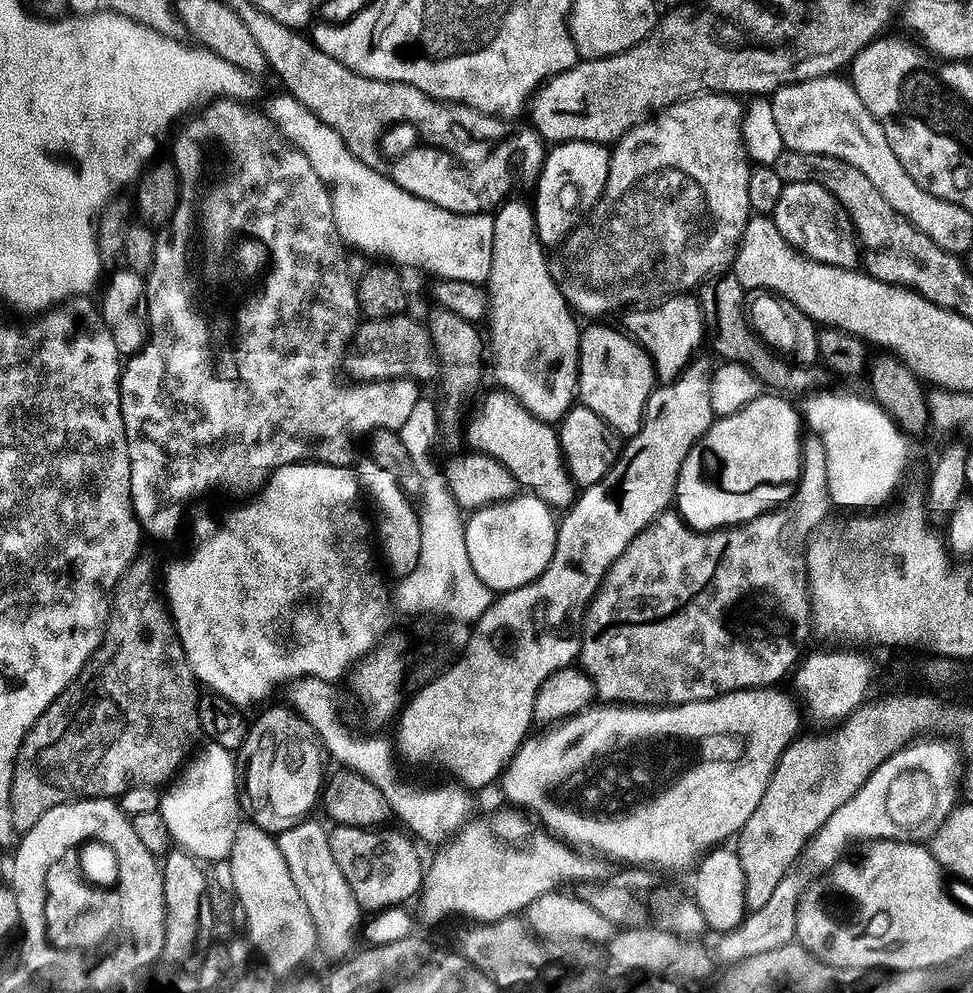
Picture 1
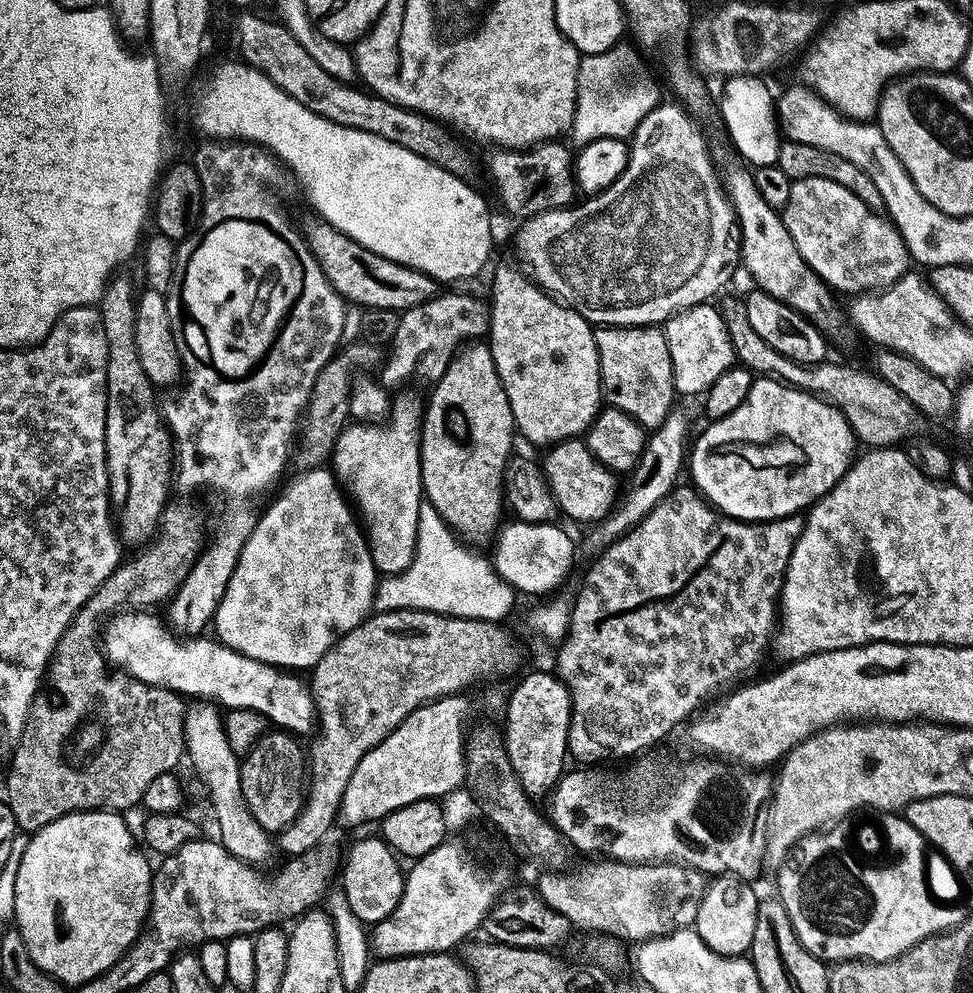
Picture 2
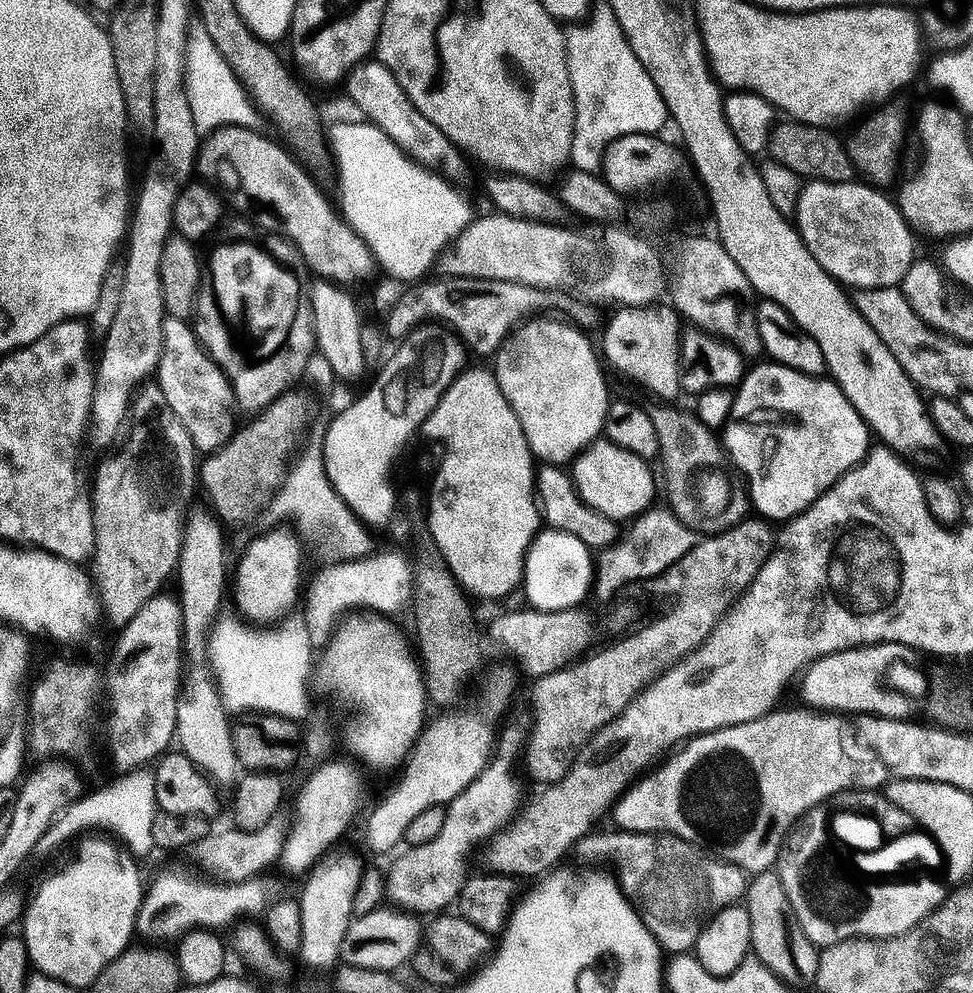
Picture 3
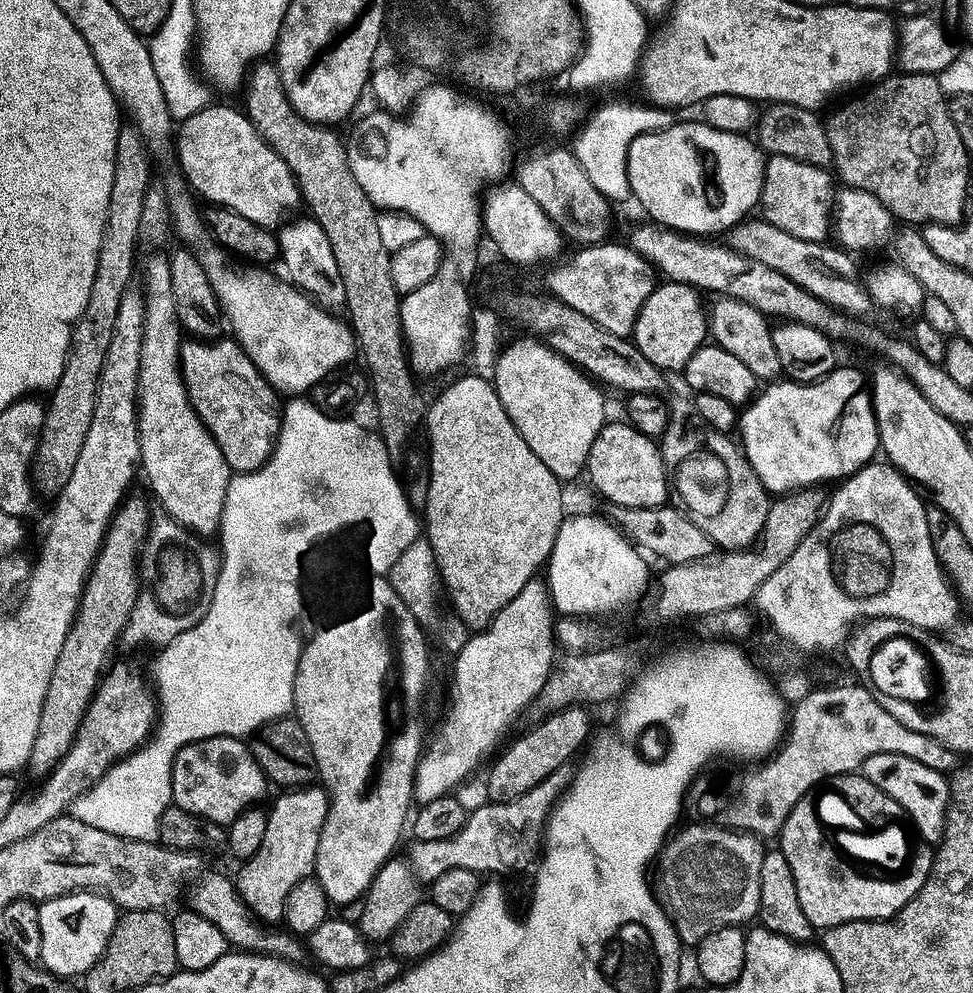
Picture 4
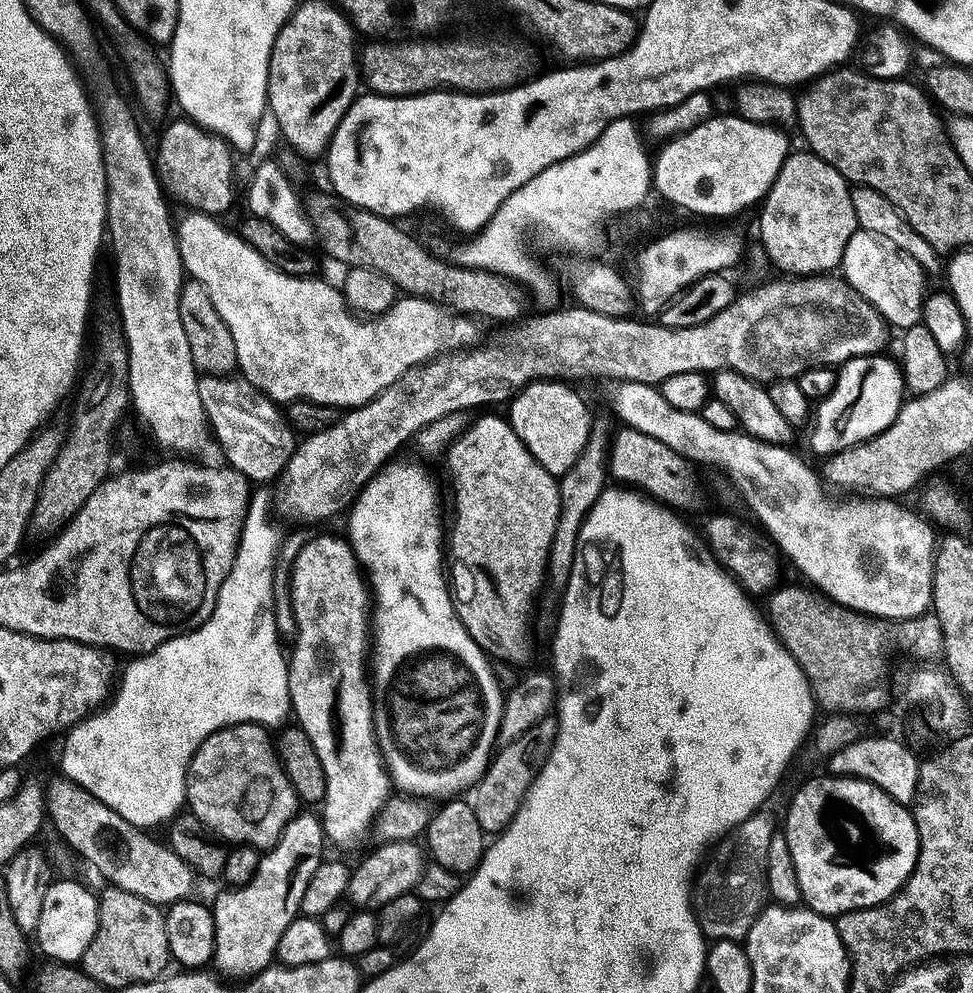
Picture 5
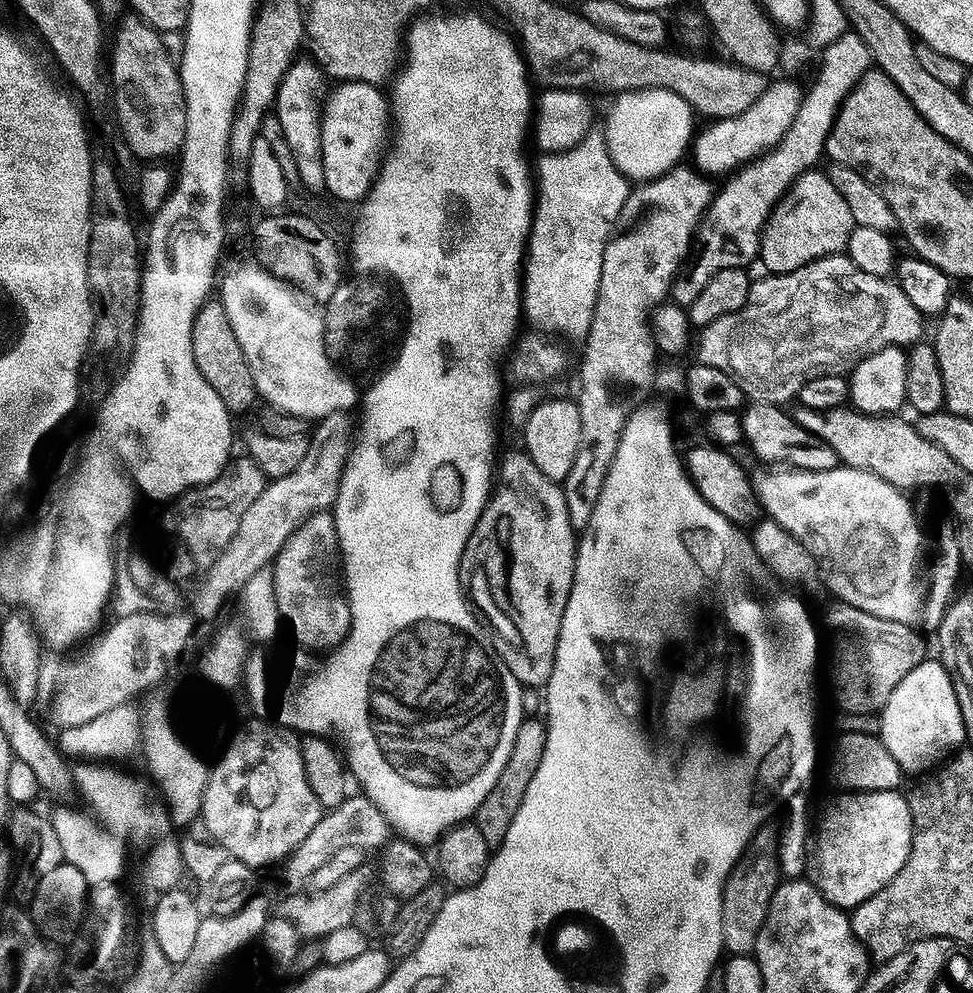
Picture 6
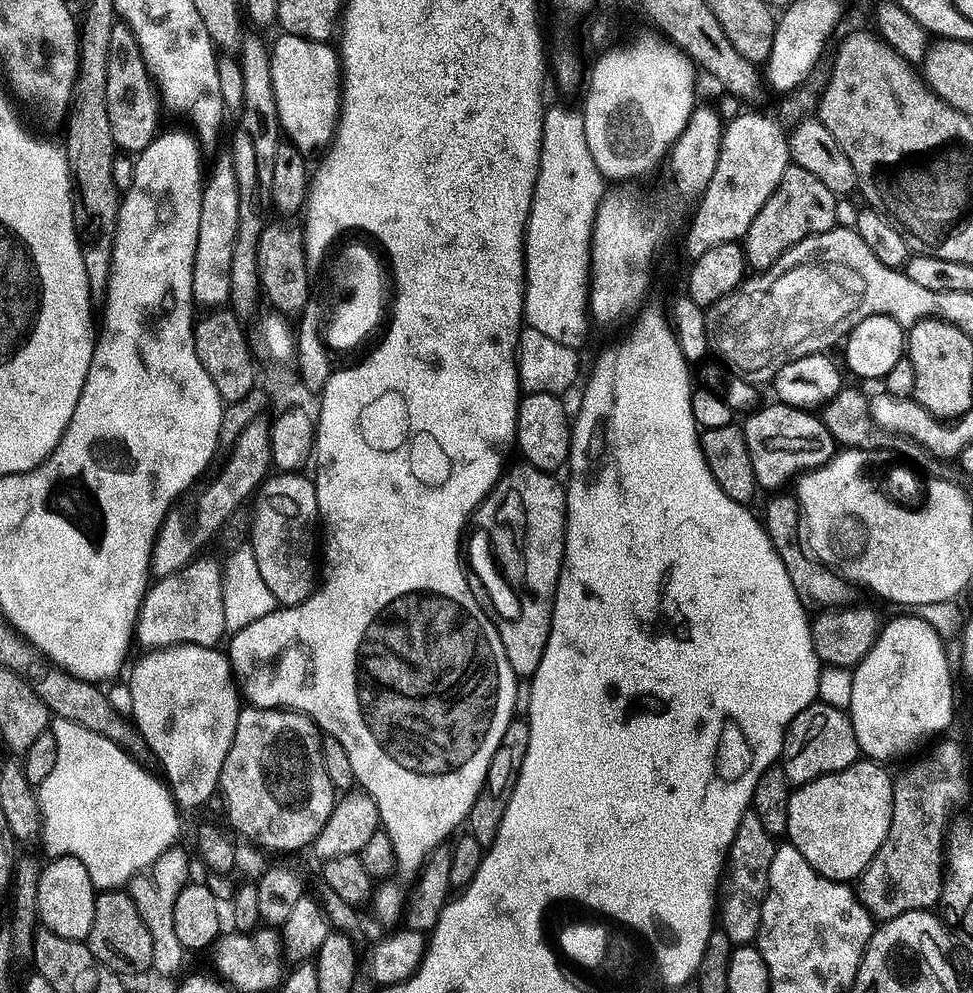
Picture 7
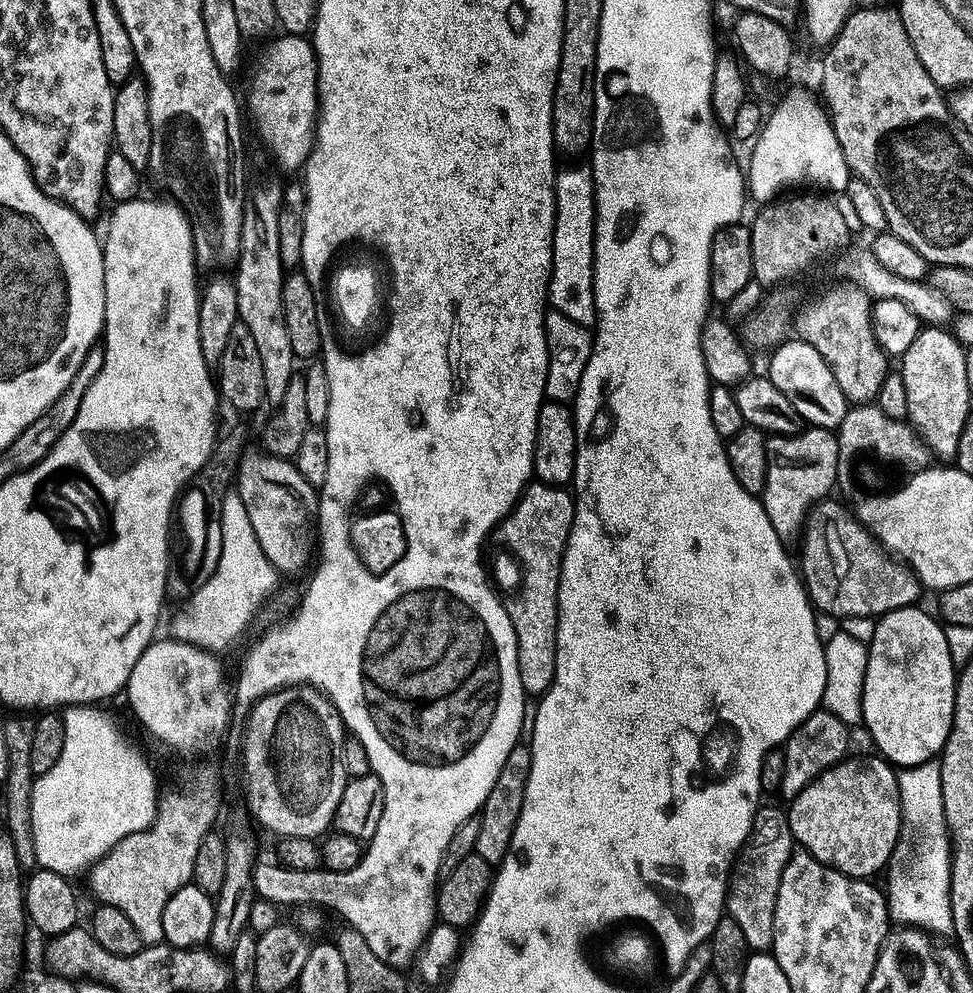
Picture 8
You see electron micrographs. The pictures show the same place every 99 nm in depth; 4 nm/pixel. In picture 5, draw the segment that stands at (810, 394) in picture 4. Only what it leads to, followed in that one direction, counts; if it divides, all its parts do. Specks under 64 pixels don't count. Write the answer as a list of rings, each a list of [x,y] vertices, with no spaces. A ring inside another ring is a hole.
[[[884,354],[858,357],[839,369],[836,388],[828,397],[826,406],[817,407],[814,412],[811,425],[814,455],[827,458],[857,448],[894,426],[906,403],[906,387],[901,365],[886,357]]]

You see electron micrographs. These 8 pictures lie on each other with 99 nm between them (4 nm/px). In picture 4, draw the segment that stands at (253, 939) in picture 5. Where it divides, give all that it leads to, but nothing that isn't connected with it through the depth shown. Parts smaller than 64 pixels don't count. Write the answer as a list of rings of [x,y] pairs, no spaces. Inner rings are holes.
[[[320,786],[285,791],[268,812],[266,839],[262,850],[243,865],[238,879],[240,896],[257,920],[276,926],[285,919],[287,902],[298,885],[313,875],[322,830],[328,821],[330,801]]]

